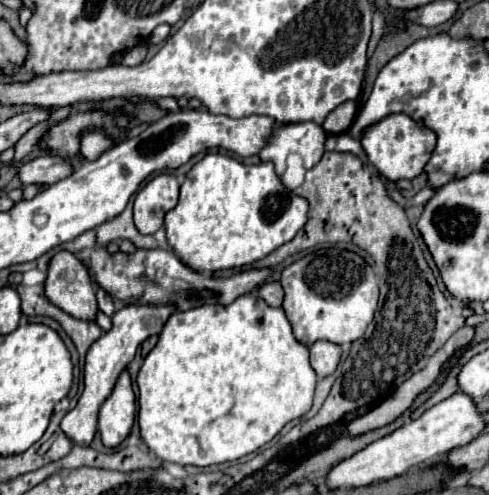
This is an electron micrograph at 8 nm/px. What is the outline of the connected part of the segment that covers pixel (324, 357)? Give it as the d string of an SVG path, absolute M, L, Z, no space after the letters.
M317 341L311 345L311 367L319 379L331 375L341 359L341 347L329 341Z

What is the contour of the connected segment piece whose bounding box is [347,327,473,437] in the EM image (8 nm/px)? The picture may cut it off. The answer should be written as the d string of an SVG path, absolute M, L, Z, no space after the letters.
M461 327L459 331L455 331L449 339L447 339L447 343L439 349L439 351L435 351L431 357L429 357L429 361L427 361L427 367L425 369L421 369L421 371L417 371L415 375L411 375L391 397L387 397L381 405L377 405L377 407L373 407L371 411L367 411L365 415L361 415L361 417L355 417L349 425L347 425L347 433L349 433L349 437L359 437L359 435L363 435L363 433L369 433L369 431L375 431L375 429L379 429L379 427L385 427L385 425L389 425L389 423L393 423L397 417L401 417L409 407L411 407L411 403L413 403L413 399L421 393L421 391L425 391L437 377L439 377L439 369L441 369L441 365L455 353L455 351L459 351L459 349L463 349L469 341L473 339L473 327Z

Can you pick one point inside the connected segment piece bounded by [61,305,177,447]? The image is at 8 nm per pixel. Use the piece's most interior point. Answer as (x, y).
(110, 354)

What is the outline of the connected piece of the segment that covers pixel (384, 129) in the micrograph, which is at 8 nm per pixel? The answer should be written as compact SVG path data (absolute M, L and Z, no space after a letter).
M405 113L385 117L383 121L365 129L365 135L361 137L361 145L369 155L369 163L381 173L381 177L389 181L419 177L427 161L431 159L435 141L437 141L437 135L429 127L425 127L423 121L415 121Z

